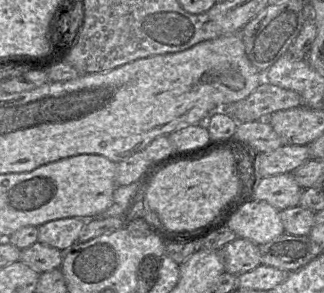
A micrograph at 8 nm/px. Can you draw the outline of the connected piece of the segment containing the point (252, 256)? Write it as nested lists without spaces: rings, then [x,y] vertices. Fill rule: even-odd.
[[[236,238],[220,251],[225,272],[241,275],[261,264],[259,245],[244,238]]]

